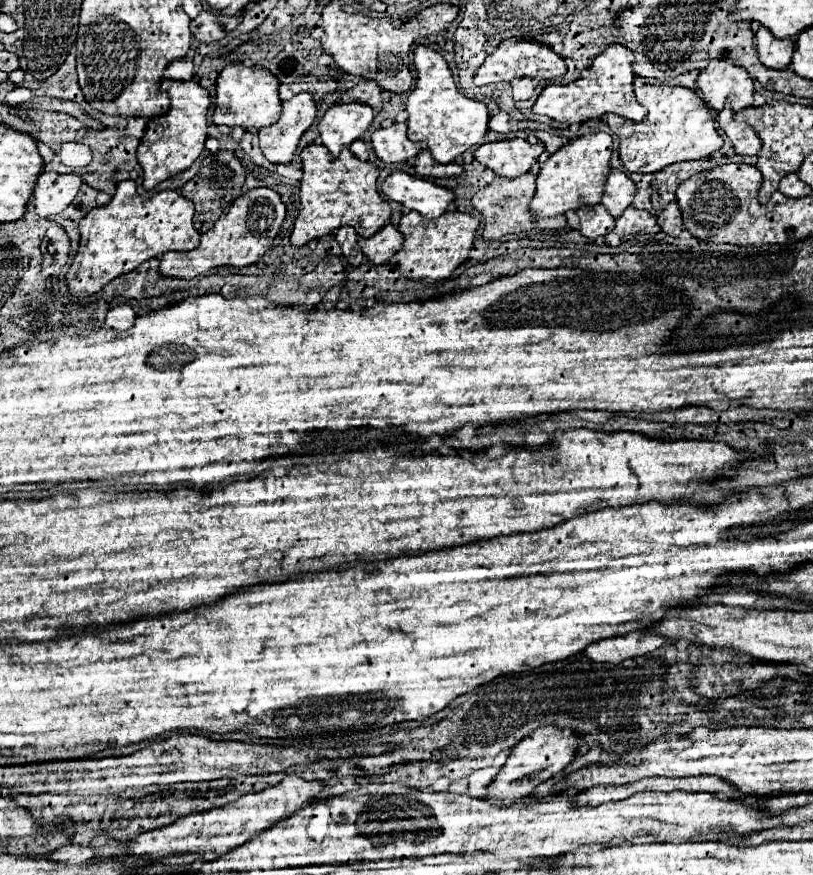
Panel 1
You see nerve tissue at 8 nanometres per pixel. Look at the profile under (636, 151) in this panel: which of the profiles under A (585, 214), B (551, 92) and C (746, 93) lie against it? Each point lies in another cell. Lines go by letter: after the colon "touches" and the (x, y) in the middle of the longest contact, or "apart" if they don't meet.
A: apart
B: touches (628, 118)
C: touches (702, 101)

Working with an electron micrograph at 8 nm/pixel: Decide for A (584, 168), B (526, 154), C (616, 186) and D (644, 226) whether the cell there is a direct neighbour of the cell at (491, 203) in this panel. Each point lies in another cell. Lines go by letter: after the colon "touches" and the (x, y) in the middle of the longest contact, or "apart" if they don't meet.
A: touches (530, 209)
B: touches (512, 177)
C: apart
D: apart

